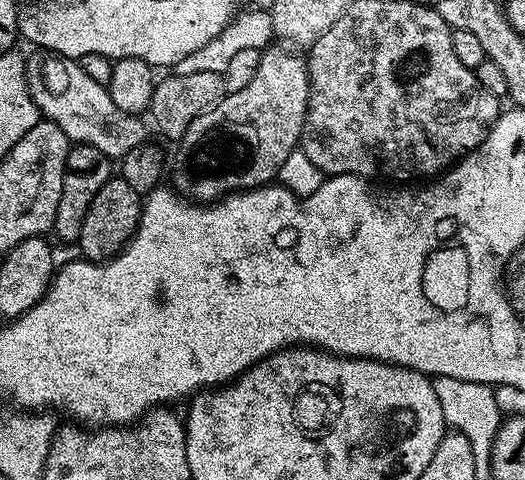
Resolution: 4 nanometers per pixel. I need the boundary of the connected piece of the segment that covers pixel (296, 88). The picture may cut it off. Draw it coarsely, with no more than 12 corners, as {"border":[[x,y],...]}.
{"border":[[269,45],[178,140],[171,182],[215,202],[299,147],[308,63]]}

